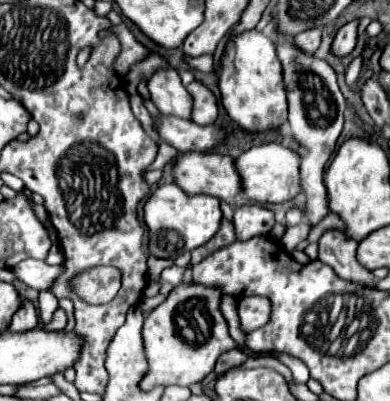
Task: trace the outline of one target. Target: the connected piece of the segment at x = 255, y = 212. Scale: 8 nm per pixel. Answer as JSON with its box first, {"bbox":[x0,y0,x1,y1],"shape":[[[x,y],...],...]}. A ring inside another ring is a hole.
{"bbox":[233,205,275,241],"shape":[[[243,205],[233,213],[235,235],[239,241],[245,241],[259,233],[269,233],[275,225],[273,213],[261,205]]]}

